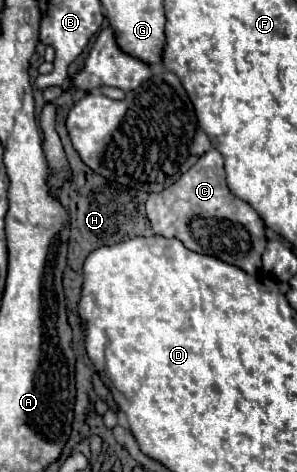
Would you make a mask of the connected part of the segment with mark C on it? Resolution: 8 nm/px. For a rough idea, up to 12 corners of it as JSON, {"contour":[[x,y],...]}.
{"contour":[[203,154],[147,198],[157,236],[247,274],[265,224]]}

